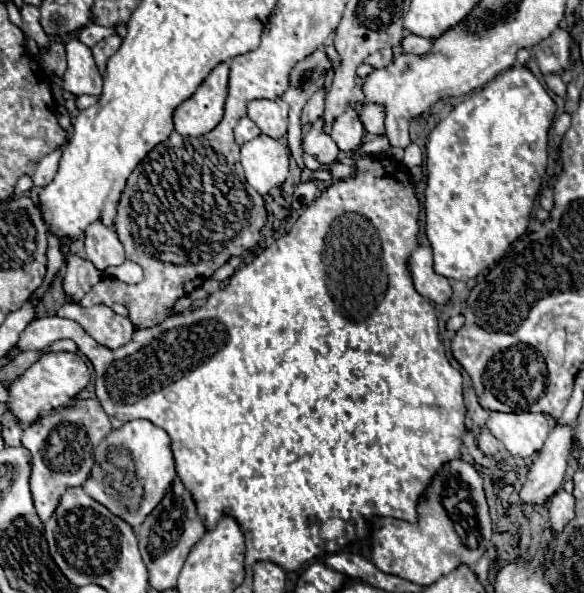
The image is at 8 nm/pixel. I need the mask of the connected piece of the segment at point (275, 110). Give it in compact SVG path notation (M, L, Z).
M282 98L254 100L248 104L248 118L262 130L262 134L280 140L288 128L288 104Z

